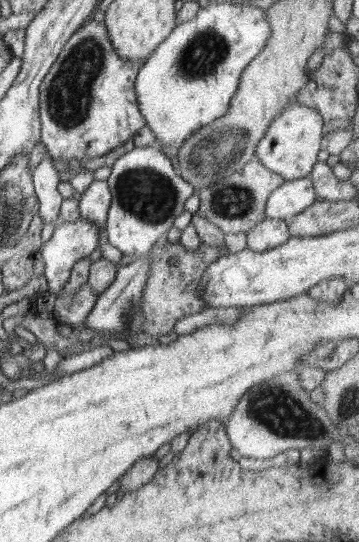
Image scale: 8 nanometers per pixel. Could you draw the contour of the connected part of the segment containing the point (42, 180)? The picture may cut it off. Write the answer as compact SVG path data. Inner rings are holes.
M47 151L36 169L32 172L34 190L39 200L39 212L44 223L61 223L60 207L63 196L59 193L59 165Z

